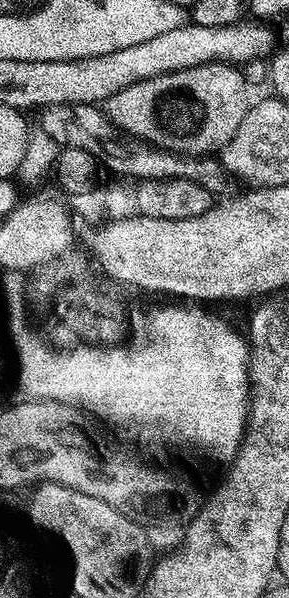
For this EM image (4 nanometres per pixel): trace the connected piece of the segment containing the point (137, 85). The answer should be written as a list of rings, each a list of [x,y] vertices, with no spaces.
[[[226,62],[202,64],[189,70],[161,74],[145,82],[133,82],[125,90],[117,90],[105,101],[105,111],[109,119],[121,132],[145,141],[153,148],[163,148],[178,156],[211,156],[218,153],[237,134],[241,118],[245,118],[249,107],[247,100],[247,80],[236,65]]]

